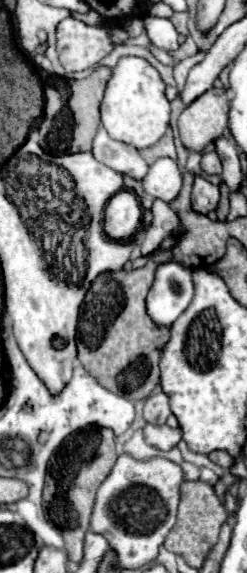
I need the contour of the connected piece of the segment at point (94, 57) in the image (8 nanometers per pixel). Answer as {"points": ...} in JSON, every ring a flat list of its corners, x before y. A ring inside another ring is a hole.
{"points":[[80,20,60,22,56,38,60,64,66,72,80,72,92,68,114,46,106,28,92,28]]}

